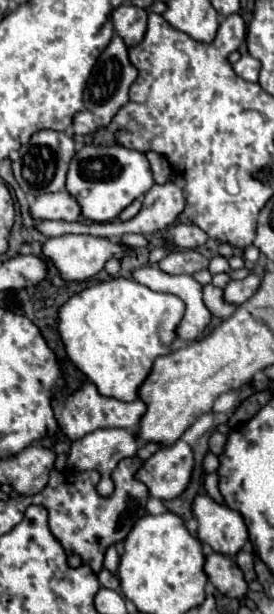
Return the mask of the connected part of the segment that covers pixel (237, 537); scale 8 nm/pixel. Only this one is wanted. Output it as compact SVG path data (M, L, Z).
M198 495L192 509L198 519L198 539L214 551L234 557L248 541L242 515L228 505L220 505L208 495Z

